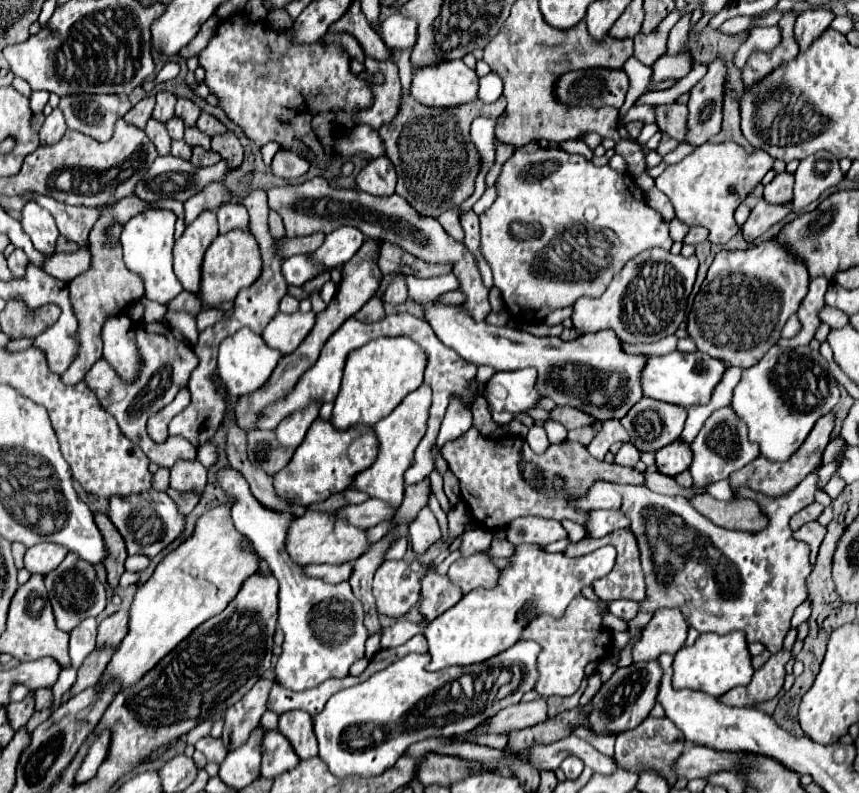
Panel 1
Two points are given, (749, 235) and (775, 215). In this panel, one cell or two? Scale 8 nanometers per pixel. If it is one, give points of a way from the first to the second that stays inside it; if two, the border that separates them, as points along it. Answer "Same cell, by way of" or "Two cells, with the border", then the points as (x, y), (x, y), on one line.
Same cell, by way of (761, 222)

